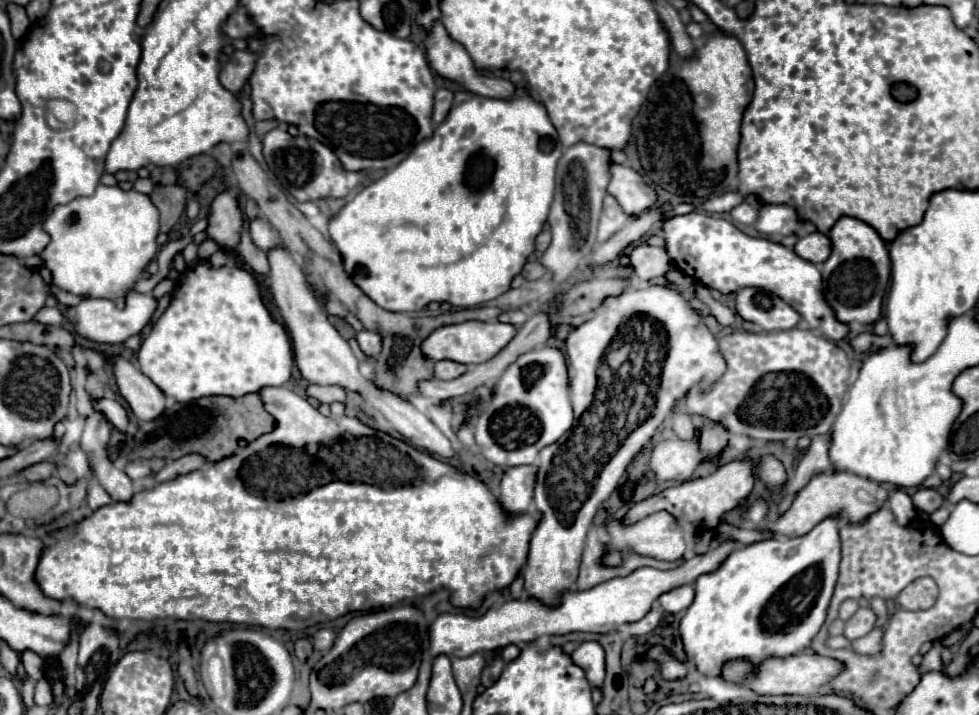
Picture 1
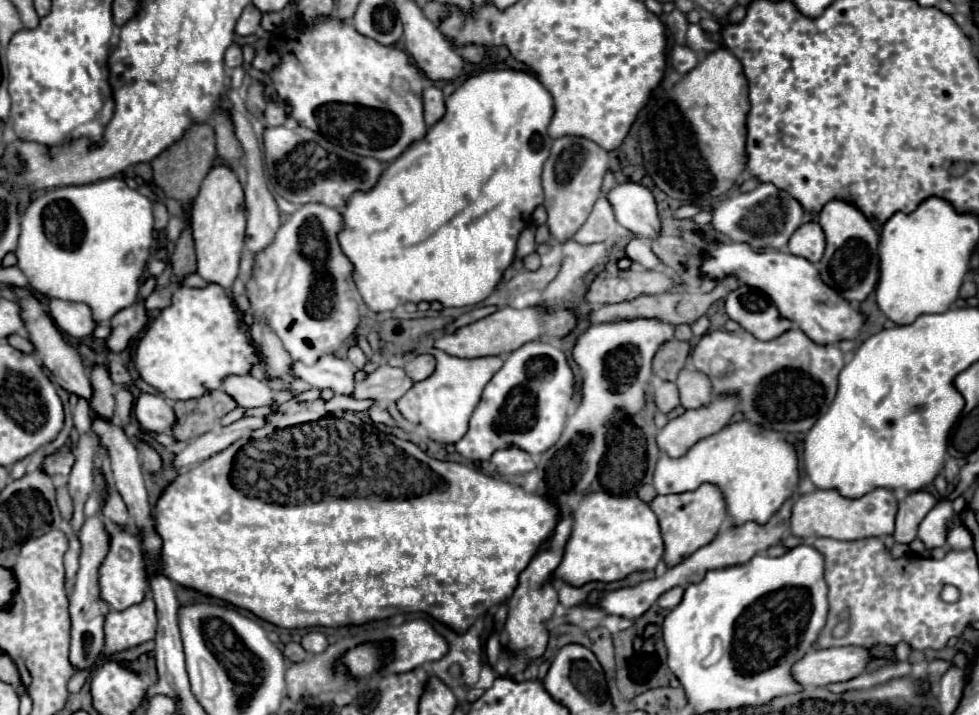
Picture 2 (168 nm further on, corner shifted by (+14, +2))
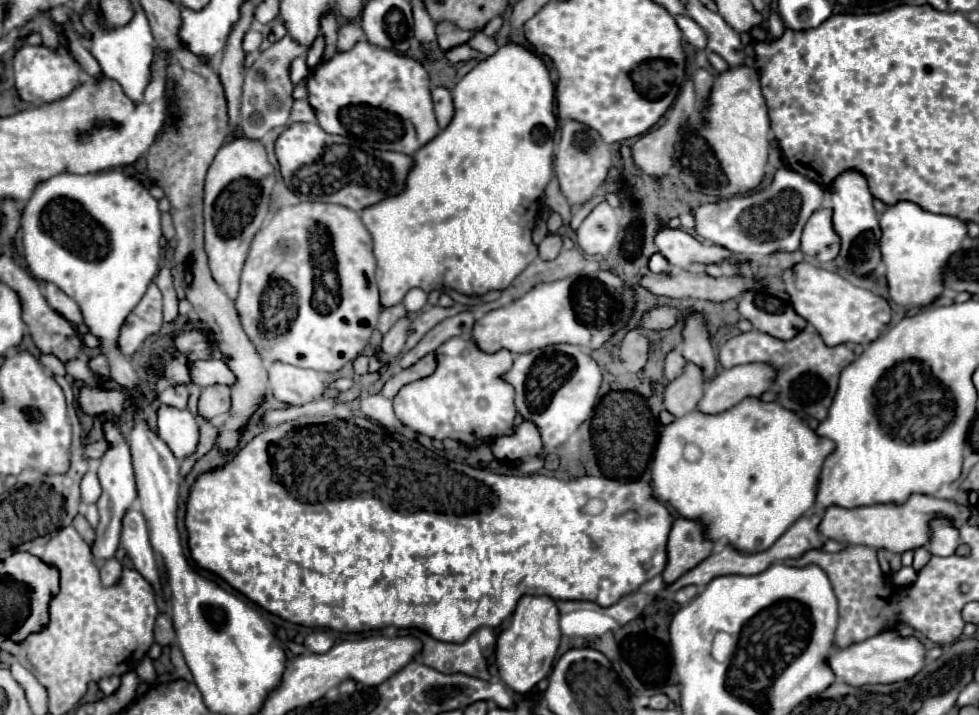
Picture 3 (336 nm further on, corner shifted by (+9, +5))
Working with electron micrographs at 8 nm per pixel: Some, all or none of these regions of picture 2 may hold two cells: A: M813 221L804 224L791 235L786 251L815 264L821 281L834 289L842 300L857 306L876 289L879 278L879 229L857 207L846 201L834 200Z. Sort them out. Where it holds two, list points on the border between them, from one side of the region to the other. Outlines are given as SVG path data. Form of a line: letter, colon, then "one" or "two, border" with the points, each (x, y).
A: two, border (816, 218), (824, 234), (825, 246), (821, 257), (814, 263)

